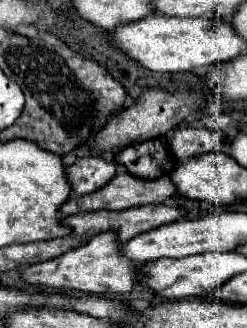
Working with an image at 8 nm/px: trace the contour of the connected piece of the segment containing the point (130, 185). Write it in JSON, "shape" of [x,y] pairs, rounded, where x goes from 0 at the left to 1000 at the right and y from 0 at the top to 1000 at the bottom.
{"shape":[[[518,524],[502,530],[470,530],[413,579],[389,579],[381,591],[340,591],[340,598],[283,598],[267,622],[243,628],[243,659],[291,659],[340,640],[510,640],[510,634],[543,634],[543,628],[575,628],[575,622],[656,622],[672,604],[688,604],[713,585],[704,561],[688,555],[680,537],[648,537],[623,549],[567,549],[526,537]]]}

